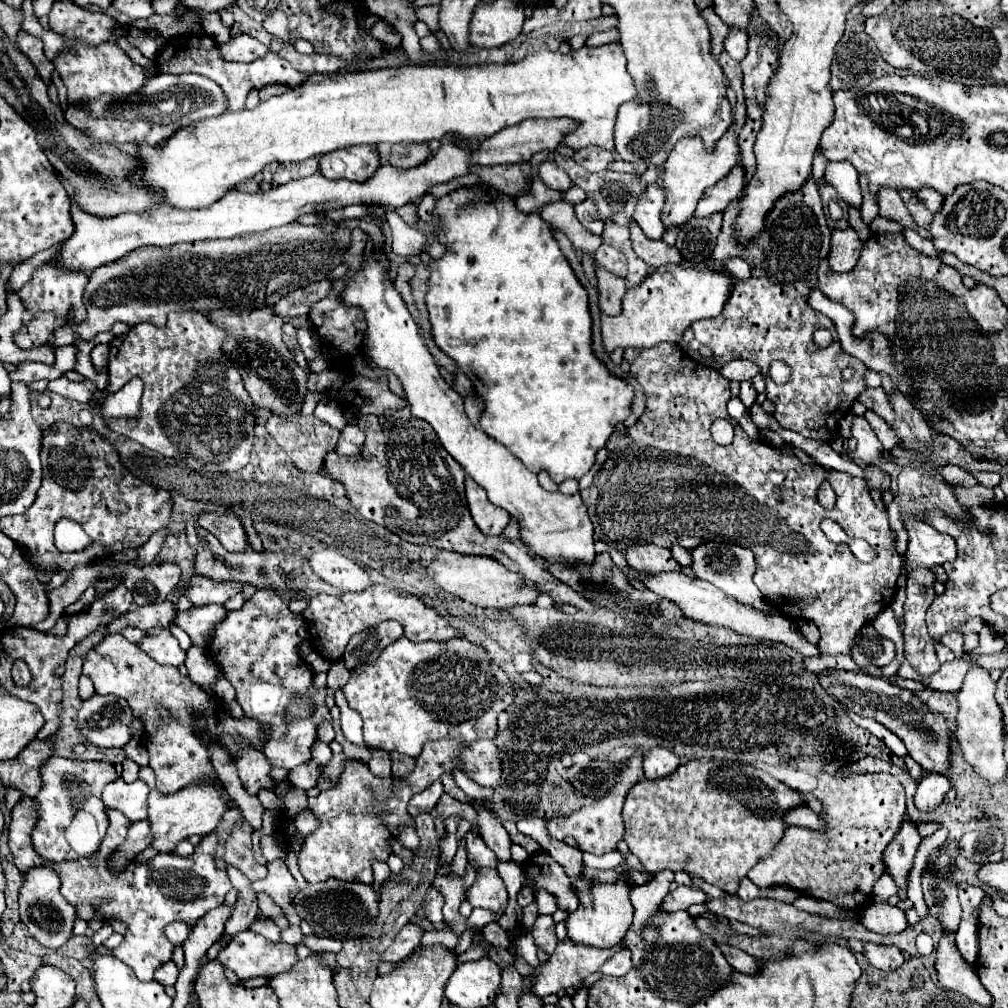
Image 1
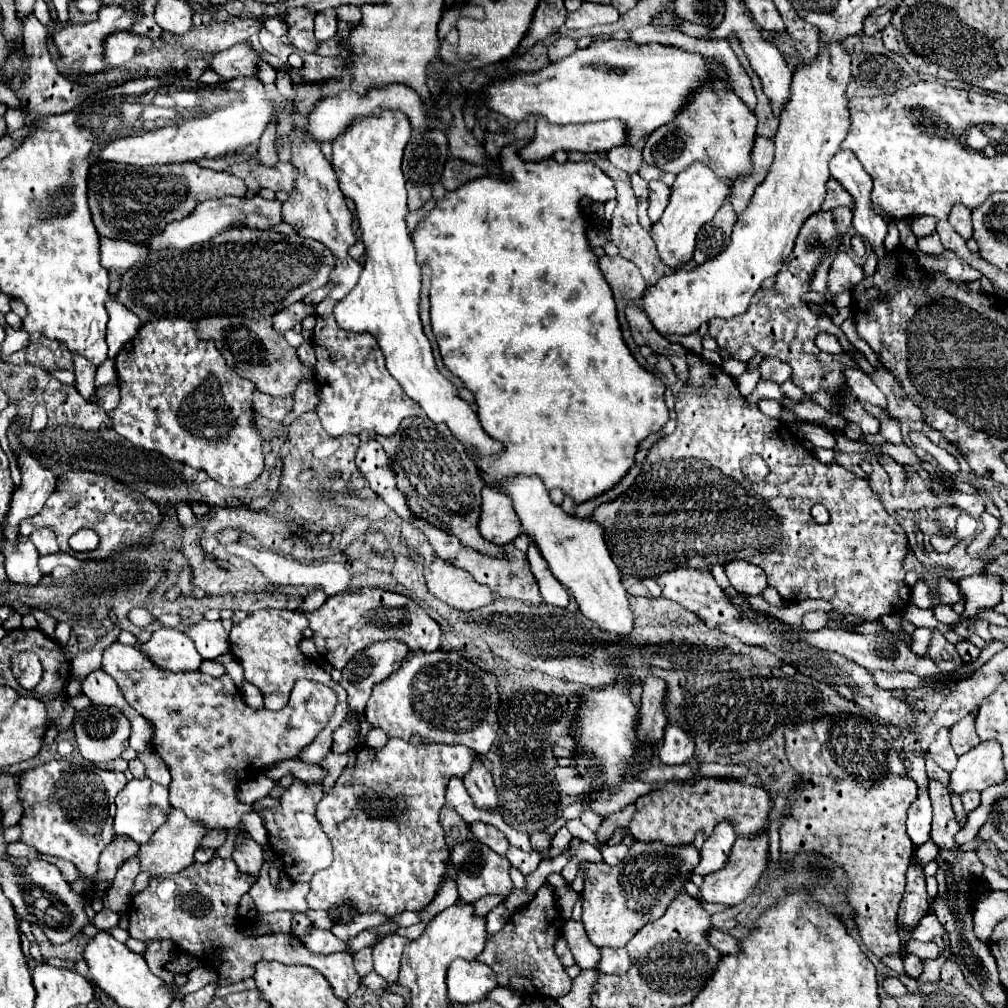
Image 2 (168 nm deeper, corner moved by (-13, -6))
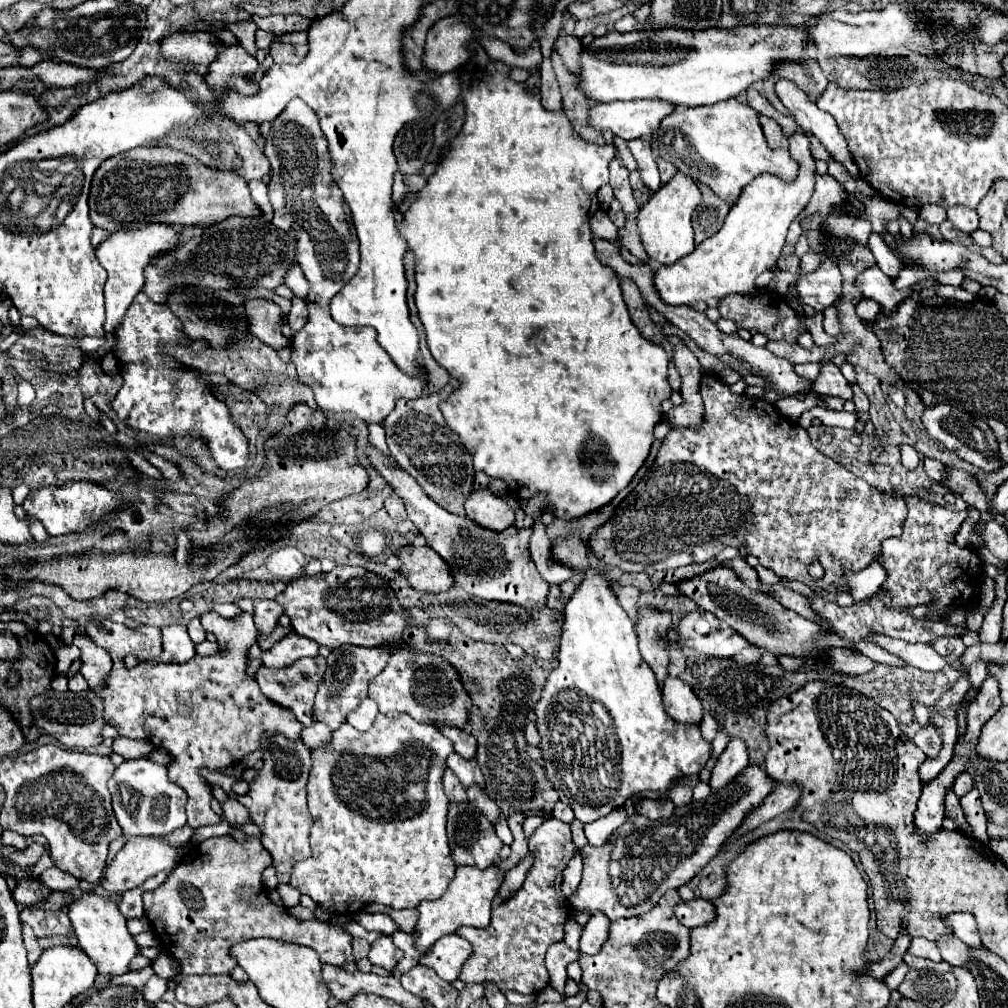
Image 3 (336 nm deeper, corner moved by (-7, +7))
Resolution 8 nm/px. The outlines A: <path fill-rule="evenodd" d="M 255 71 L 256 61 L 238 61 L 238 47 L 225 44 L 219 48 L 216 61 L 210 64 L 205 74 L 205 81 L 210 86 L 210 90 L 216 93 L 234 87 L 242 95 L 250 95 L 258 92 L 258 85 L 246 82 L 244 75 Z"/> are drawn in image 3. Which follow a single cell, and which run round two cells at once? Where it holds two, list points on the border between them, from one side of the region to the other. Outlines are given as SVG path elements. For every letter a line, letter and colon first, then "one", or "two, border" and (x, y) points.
A: one

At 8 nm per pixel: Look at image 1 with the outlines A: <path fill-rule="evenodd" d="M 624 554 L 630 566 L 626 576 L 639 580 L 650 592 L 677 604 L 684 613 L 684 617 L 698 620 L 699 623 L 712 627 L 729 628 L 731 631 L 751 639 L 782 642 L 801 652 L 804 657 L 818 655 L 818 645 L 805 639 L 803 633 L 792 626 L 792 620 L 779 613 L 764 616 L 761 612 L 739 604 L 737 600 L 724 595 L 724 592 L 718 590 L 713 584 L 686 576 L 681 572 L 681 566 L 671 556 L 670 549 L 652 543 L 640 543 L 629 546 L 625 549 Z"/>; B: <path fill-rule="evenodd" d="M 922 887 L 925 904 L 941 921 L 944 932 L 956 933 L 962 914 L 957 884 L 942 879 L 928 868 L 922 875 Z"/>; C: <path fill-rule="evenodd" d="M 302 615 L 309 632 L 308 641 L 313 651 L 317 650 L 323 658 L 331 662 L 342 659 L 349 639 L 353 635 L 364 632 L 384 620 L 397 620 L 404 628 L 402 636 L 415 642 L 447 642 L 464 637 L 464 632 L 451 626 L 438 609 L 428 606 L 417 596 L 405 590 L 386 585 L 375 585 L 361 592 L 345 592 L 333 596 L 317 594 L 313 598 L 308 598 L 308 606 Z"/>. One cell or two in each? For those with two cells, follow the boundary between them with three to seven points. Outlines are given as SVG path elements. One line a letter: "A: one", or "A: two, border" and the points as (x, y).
A: two, border (630, 568), (632, 567), (644, 572), (680, 571)
B: one
C: one

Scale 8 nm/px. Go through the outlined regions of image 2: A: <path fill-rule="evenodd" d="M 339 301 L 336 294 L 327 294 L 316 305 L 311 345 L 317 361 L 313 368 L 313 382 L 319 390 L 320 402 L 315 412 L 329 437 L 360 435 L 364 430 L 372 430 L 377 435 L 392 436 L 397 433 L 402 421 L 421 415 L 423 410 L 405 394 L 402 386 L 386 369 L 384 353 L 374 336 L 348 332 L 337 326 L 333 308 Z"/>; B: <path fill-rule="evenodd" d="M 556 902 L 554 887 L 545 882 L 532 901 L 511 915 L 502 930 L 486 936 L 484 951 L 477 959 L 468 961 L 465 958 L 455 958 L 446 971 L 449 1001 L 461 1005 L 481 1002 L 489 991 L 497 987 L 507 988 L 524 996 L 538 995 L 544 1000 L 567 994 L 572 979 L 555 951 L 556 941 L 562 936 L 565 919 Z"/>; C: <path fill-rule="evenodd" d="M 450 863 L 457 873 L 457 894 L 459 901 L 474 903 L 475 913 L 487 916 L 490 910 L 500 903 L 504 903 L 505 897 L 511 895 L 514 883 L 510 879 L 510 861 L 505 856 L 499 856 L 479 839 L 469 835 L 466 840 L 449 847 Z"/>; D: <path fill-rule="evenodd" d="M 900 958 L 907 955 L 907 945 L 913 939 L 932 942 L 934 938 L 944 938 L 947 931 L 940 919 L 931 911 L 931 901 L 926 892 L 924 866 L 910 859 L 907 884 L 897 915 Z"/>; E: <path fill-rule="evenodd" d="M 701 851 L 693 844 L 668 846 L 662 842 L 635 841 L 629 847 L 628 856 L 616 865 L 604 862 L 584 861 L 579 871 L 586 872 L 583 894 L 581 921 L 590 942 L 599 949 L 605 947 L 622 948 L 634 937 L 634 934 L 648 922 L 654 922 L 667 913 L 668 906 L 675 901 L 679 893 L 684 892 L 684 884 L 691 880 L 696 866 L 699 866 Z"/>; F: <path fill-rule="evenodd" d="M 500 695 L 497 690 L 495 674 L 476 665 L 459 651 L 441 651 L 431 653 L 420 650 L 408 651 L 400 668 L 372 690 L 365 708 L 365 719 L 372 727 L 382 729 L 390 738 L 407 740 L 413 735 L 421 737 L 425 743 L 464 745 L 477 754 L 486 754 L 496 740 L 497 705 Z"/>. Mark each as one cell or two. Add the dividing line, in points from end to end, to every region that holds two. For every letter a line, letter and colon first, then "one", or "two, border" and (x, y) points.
A: one
B: two, border (476, 959), (482, 961), (491, 969), (495, 975), (497, 986)
C: two, border (504, 897), (500, 894), (487, 894), (474, 903)
D: two, border (931, 911), (927, 912), (914, 926), (910, 932), (913, 938)
E: one
F: one

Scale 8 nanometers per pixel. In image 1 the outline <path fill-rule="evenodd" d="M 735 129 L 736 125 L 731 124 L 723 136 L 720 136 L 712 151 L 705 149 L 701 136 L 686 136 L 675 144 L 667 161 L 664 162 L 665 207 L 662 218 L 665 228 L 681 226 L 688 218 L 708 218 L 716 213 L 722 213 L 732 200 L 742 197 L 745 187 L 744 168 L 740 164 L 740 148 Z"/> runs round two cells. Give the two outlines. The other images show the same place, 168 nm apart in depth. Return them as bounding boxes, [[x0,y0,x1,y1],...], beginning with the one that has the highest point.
[[662,124,740,228],[693,163,744,218]]

